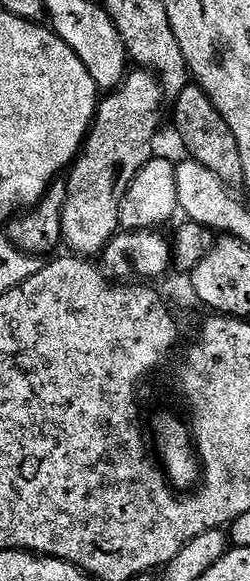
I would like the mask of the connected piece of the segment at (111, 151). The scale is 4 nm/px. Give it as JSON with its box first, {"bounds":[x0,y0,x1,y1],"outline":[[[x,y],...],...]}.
{"bounds":[62,68,161,256],"outline":[[[133,68],[126,73],[124,82],[116,90],[106,93],[100,99],[97,116],[93,127],[89,130],[83,153],[73,163],[67,174],[67,204],[63,204],[63,236],[62,243],[70,246],[77,256],[97,256],[104,251],[112,238],[116,238],[121,230],[119,208],[123,204],[123,196],[127,196],[127,188],[131,180],[141,171],[150,158],[154,157],[153,141],[157,138],[157,129],[161,126],[161,84],[156,74],[148,68]]]}

